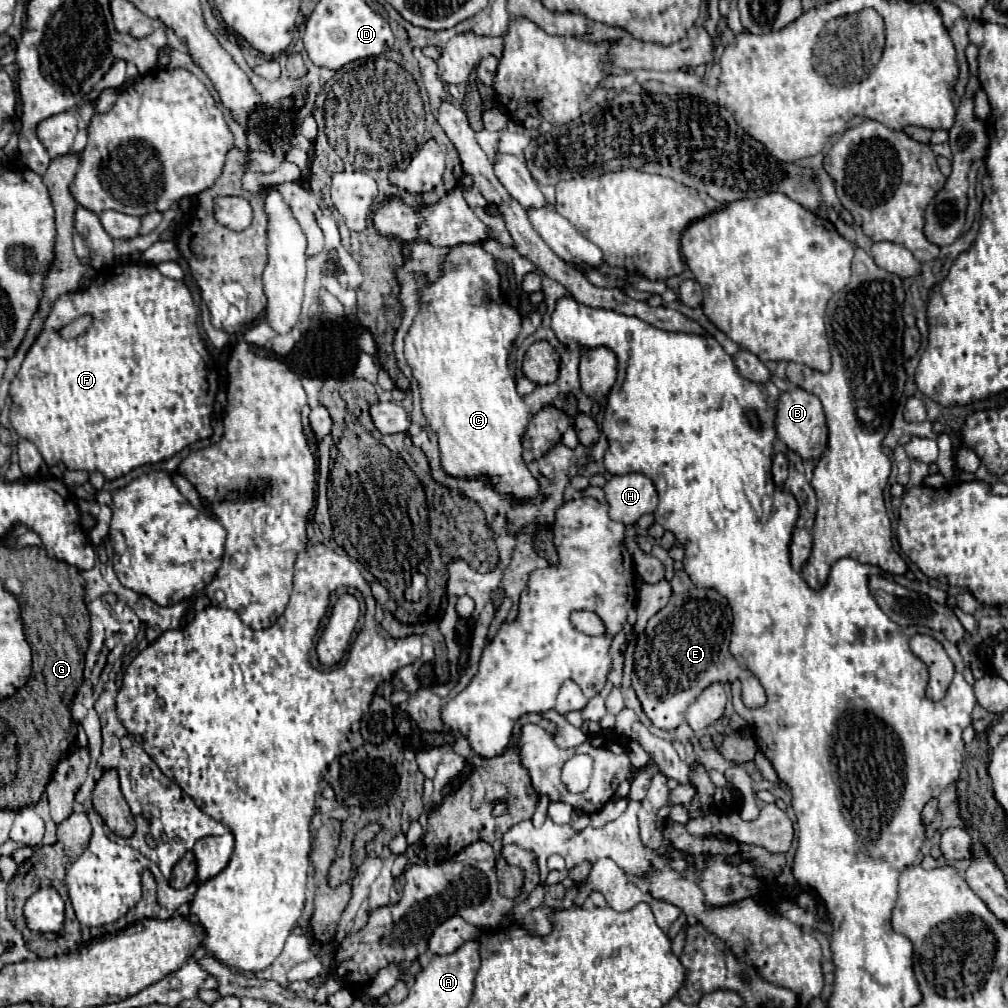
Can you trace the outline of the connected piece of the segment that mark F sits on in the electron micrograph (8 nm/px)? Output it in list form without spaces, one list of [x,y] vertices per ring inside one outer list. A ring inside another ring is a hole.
[[[117,264],[113,268],[105,268],[99,270],[93,284],[83,290],[83,292],[73,292],[73,294],[65,294],[59,296],[53,304],[53,310],[49,314],[49,318],[45,320],[43,332],[37,336],[35,344],[31,346],[31,350],[25,356],[25,362],[19,370],[19,374],[13,378],[9,394],[11,394],[11,426],[15,428],[15,432],[21,438],[31,440],[41,456],[45,458],[47,466],[53,466],[57,462],[63,462],[69,470],[85,470],[85,472],[101,472],[105,476],[105,480],[115,480],[125,476],[127,472],[131,472],[137,466],[143,464],[155,464],[161,460],[167,460],[171,456],[175,456],[177,452],[181,452],[185,446],[201,440],[201,438],[209,438],[213,434],[211,428],[211,414],[213,414],[213,404],[215,404],[215,384],[211,384],[209,380],[209,366],[205,362],[207,356],[207,348],[205,342],[201,340],[199,334],[199,326],[197,326],[197,318],[199,318],[199,308],[193,302],[193,296],[189,292],[189,288],[185,286],[185,282],[177,282],[171,278],[165,278],[155,266],[151,264]],[[83,314],[91,314],[93,322],[91,326],[79,336],[79,338],[71,338],[65,340],[57,334],[59,328],[67,326],[69,322],[73,322],[77,316]]]

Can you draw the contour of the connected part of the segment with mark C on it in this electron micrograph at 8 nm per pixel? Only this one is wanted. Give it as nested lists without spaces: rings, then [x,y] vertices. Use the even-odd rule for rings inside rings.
[[[481,244],[455,246],[445,266],[447,274],[425,288],[421,314],[415,318],[405,338],[405,358],[413,370],[413,378],[419,382],[423,414],[439,440],[441,468],[455,478],[471,480],[485,476],[499,494],[509,494],[517,502],[527,502],[539,496],[539,482],[531,476],[521,456],[521,438],[527,430],[531,410],[517,394],[515,380],[507,366],[509,348],[521,330],[521,316],[501,300],[495,260]]]

